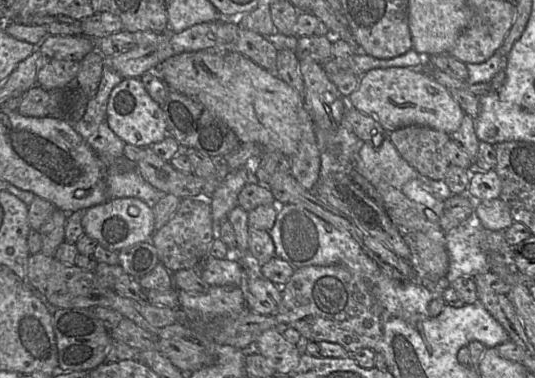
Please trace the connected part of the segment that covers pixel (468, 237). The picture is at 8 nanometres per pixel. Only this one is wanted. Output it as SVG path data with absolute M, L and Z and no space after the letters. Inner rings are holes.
M472 213L465 221L445 234L444 245L449 256L449 268L445 277L433 285L433 294L441 293L459 277L473 278L490 271L488 254L500 253L511 260L511 249L504 237L504 231L493 231L485 228L476 213Z

